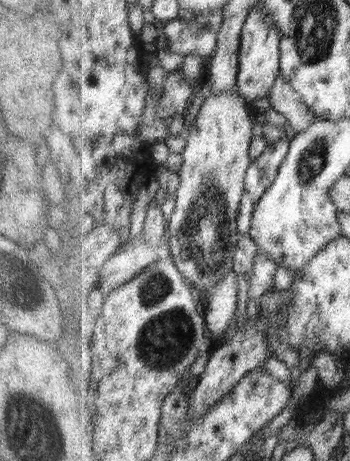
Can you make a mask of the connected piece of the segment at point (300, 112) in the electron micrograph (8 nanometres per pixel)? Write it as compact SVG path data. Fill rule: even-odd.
M279 72L277 83L271 89L268 97L272 109L284 115L296 134L306 131L317 121L317 115L308 107L308 104L303 101L281 72Z

